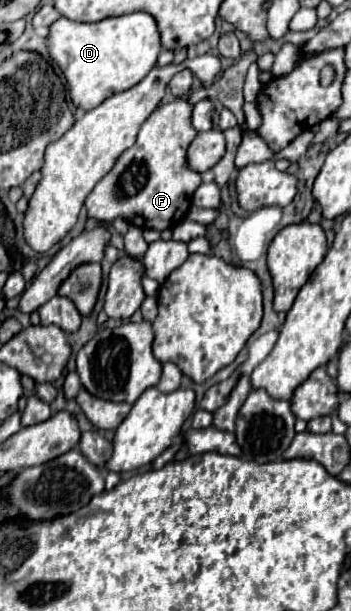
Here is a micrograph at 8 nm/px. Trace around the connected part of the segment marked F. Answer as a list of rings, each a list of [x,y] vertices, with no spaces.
[[[186,99],[160,105],[140,127],[134,147],[126,149],[118,163],[106,173],[86,199],[88,217],[102,225],[122,217],[140,229],[172,229],[184,217],[192,203],[192,195],[202,183],[202,175],[192,171],[186,161],[186,149],[196,137],[190,123],[192,105]]]

